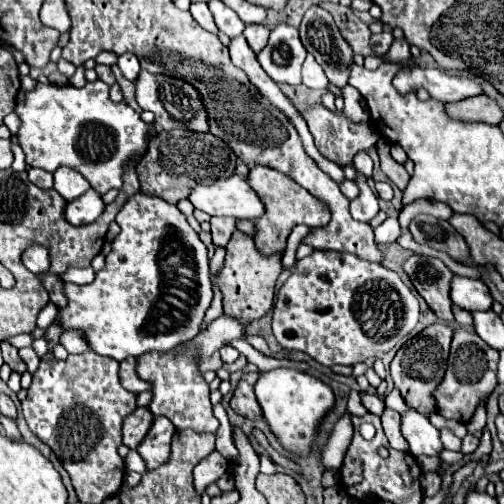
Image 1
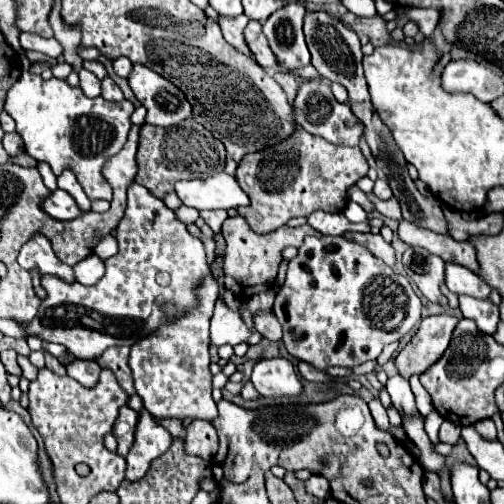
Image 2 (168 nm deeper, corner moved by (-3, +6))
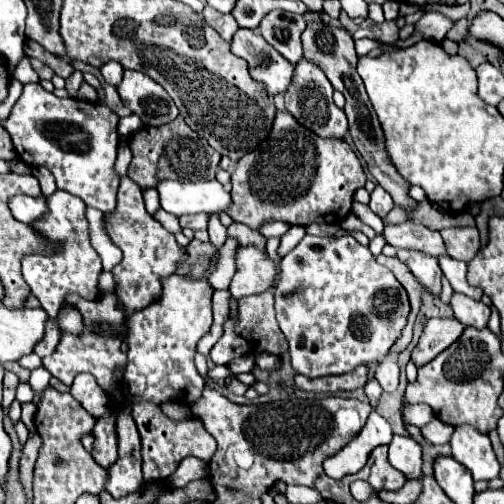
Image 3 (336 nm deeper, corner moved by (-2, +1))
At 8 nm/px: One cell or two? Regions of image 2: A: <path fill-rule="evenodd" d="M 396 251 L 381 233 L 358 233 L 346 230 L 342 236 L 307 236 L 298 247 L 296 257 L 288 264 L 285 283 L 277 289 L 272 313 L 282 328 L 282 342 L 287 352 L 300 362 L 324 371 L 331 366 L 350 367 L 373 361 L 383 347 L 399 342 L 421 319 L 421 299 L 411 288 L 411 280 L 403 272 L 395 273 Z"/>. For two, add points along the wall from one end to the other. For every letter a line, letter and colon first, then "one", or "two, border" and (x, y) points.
A: two, border (342, 236), (362, 244), (376, 257), (394, 268)

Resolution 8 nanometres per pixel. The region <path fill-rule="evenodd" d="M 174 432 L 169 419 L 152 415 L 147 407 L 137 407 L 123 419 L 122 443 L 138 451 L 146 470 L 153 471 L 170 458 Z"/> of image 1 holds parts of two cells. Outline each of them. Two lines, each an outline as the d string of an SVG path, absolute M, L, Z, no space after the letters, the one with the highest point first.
M137 407L127 418L124 418L122 430L124 446L131 450L137 449L144 436L148 434L154 417L147 407Z
M161 416L154 417L148 434L135 449L144 460L147 471L153 471L170 458L171 439L174 432L175 427L169 422L169 419Z

